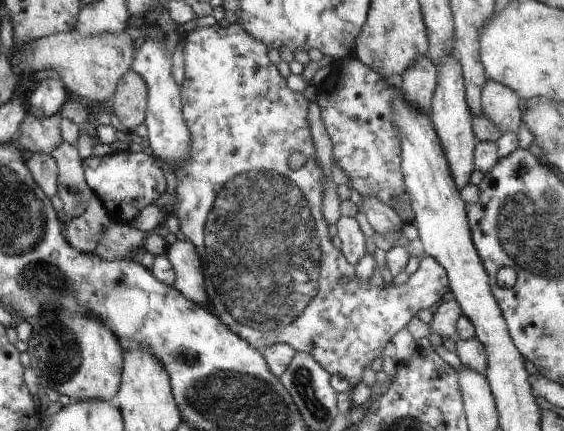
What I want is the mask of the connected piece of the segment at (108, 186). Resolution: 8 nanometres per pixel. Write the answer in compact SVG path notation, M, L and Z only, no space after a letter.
M126 150L111 152L105 157L92 155L83 160L82 165L87 185L91 187L95 196L99 197L105 212L114 224L125 223L132 226L135 217L139 215L139 211L147 207L147 205L152 205L153 201L159 199L159 196L166 191L166 179L163 169L161 169L161 163L155 161L154 155L145 152L132 153L130 150Z

